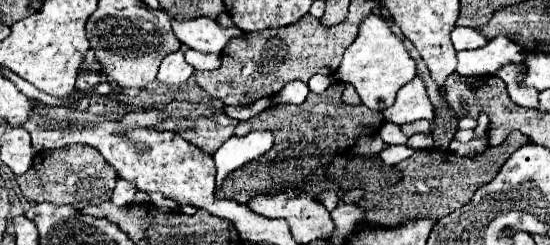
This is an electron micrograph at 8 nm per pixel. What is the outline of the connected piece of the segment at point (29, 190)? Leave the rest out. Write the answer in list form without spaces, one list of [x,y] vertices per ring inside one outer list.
[[[74,144],[60,150],[42,150],[34,158],[34,164],[22,176],[16,176],[16,182],[28,202],[52,202],[52,204],[70,204],[76,210],[82,210],[90,204],[100,204],[110,200],[116,186],[116,170],[104,162],[102,154],[96,148]]]

